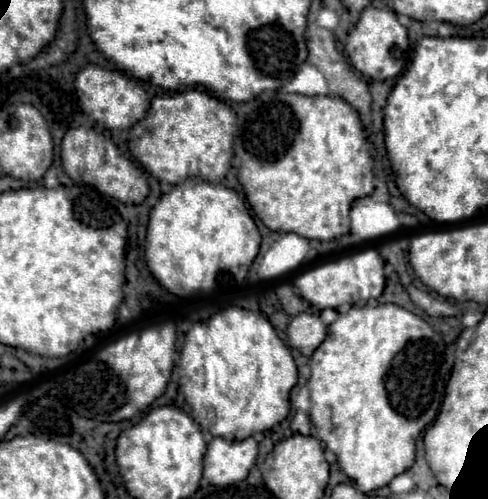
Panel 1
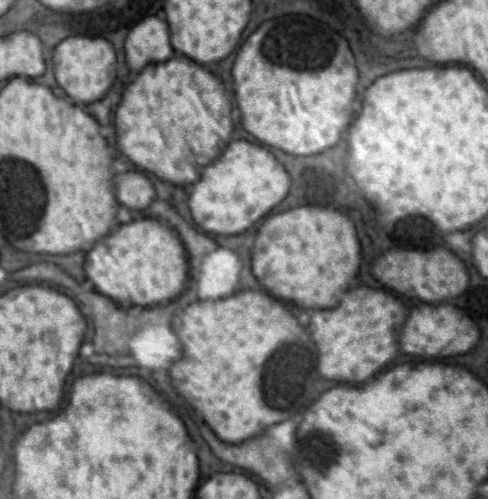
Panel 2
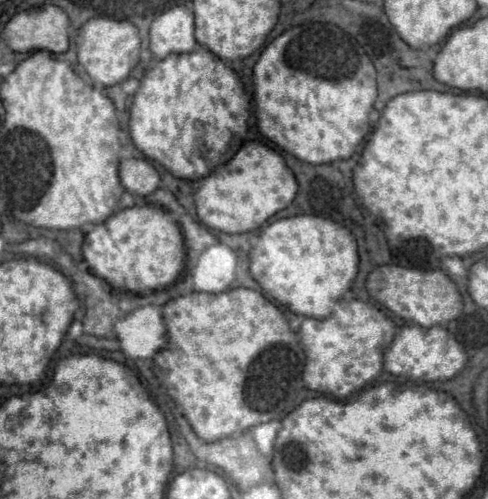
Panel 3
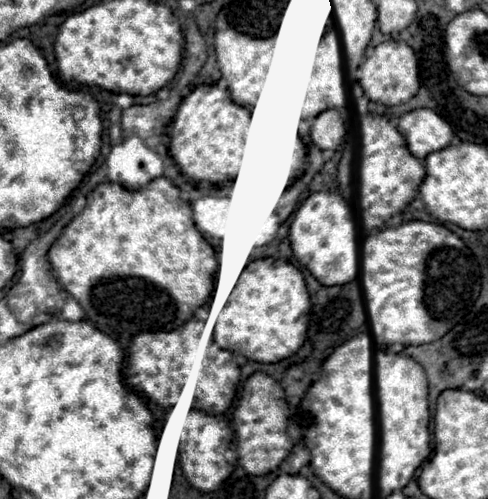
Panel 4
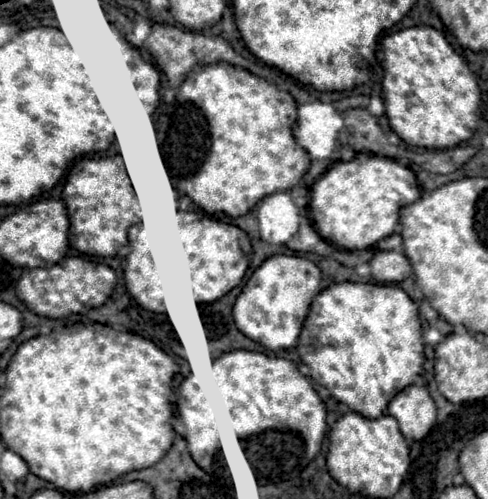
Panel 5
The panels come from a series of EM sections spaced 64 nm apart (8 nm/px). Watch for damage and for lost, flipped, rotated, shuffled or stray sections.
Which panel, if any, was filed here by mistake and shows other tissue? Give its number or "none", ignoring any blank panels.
none

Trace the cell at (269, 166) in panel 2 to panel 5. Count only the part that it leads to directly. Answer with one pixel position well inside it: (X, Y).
(273, 306)

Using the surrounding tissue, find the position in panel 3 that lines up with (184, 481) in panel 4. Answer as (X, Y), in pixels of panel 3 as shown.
(449, 381)

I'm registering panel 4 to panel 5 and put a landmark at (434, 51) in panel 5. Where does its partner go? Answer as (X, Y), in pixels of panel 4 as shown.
(84, 28)

